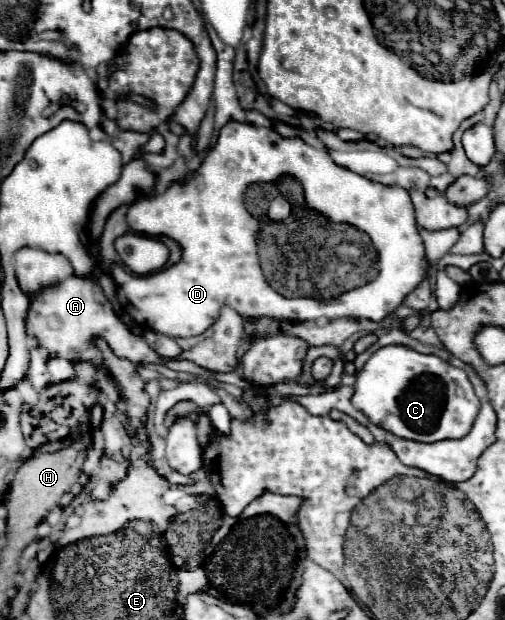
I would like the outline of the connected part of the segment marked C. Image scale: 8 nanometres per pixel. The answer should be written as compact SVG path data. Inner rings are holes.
M389 345L371 355L357 375L353 405L379 427L421 443L461 439L471 429L481 407L463 369L407 345Z

